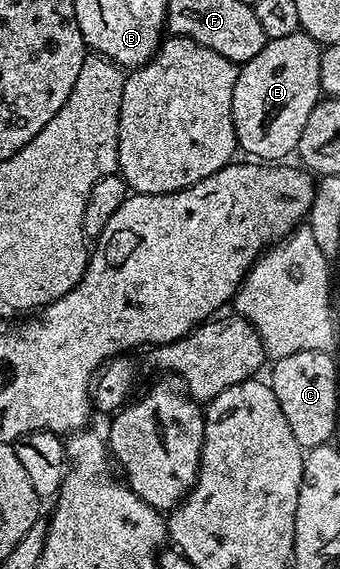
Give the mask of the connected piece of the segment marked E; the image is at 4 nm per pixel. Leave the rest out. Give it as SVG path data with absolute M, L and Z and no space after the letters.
M295 31L290 33L290 37L278 37L277 39L269 39L268 44L262 49L262 53L258 53L258 57L254 57L249 63L243 64L238 73L238 81L234 85L234 101L232 102L232 120L234 121L234 133L236 134L236 146L241 152L245 151L245 156L251 157L256 161L284 161L288 154L295 152L300 145L302 137L302 129L306 129L306 121L310 117L310 113L316 107L322 98L320 90L320 82L318 81L318 61L322 47L315 39L311 39L309 35L303 31Z

